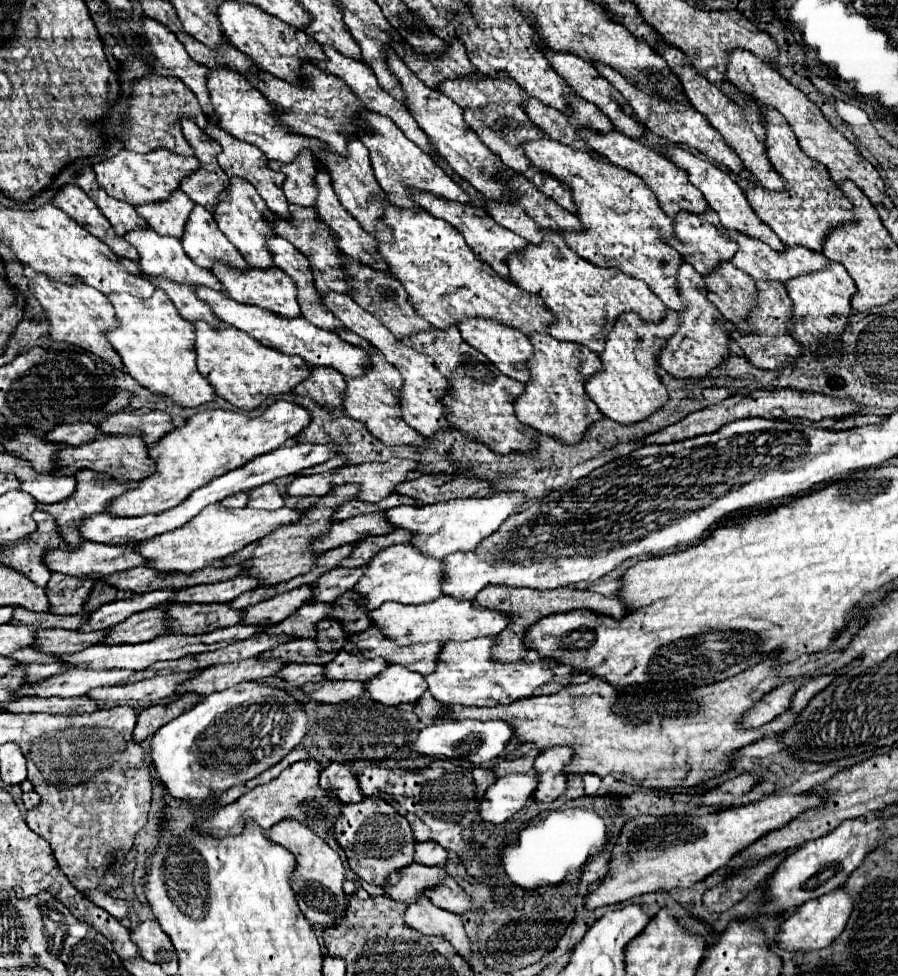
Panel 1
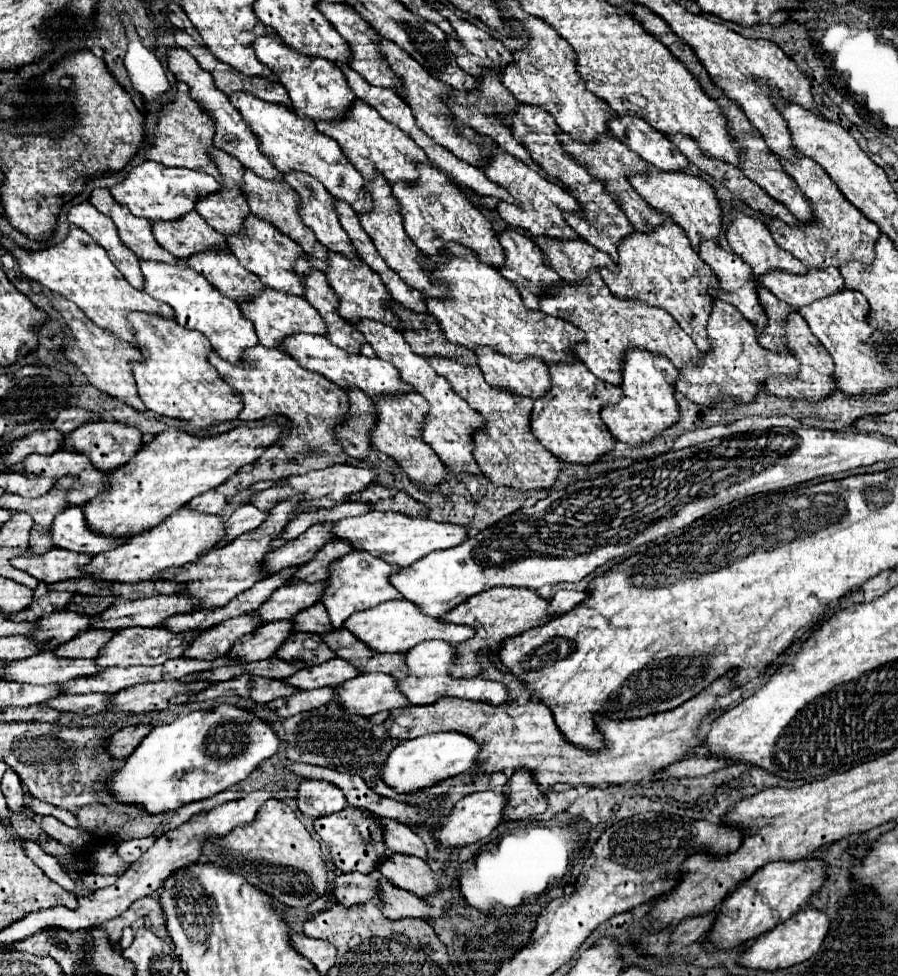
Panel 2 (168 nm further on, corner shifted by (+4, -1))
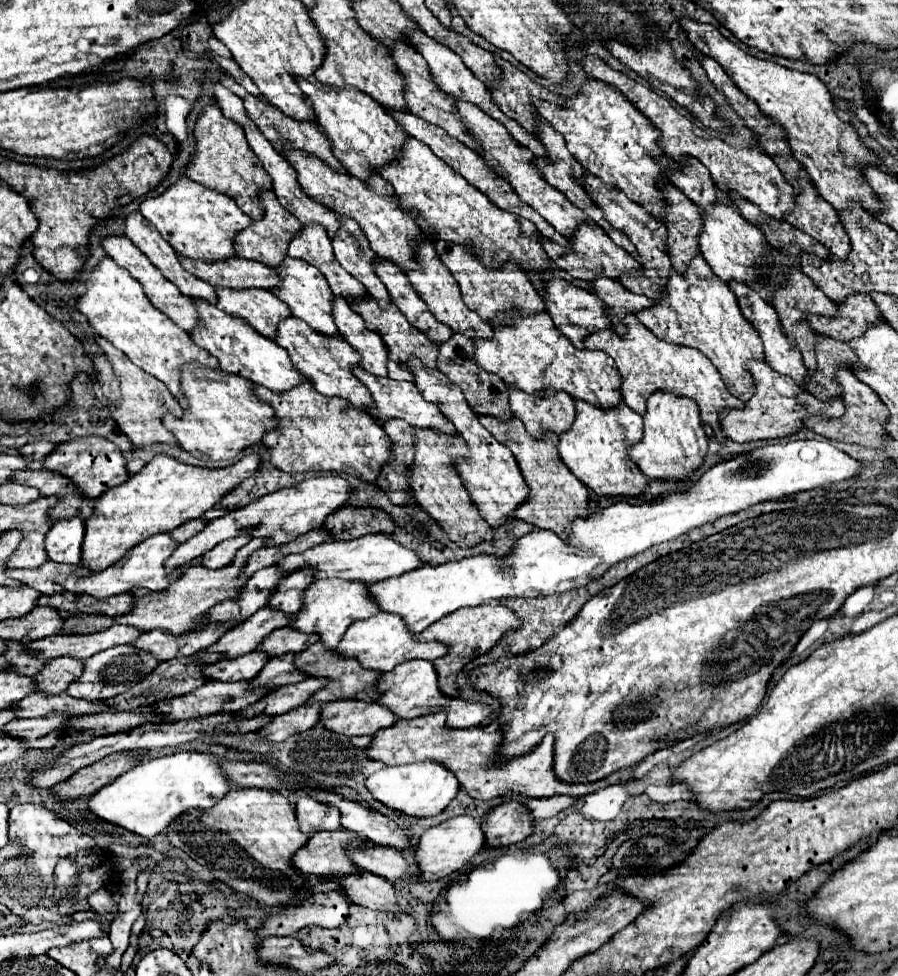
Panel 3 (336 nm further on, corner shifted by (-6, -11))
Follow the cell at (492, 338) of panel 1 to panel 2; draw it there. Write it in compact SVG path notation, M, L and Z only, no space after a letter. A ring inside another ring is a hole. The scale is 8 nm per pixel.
M487 346L477 348L475 354L489 386L509 390L517 396L529 396L533 400L549 392L549 368L543 360L525 358L521 362L513 362Z

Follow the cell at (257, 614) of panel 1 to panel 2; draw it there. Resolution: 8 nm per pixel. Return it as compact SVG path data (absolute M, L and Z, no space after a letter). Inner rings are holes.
M243 614L231 620L225 620L221 626L213 626L193 642L193 646L185 648L183 656L195 658L195 660L215 660L219 656L225 656L233 642L239 640L245 634L251 634L259 626L259 618L255 614Z

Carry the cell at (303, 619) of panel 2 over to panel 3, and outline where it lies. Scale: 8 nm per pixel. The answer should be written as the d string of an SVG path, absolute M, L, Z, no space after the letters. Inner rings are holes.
M283 626L279 630L275 630L263 644L259 644L259 648L267 648L267 652L271 652L271 656L275 654L287 654L287 652L303 652L305 648L309 648L309 644L315 644L319 640L317 634L305 634L299 632L293 626Z

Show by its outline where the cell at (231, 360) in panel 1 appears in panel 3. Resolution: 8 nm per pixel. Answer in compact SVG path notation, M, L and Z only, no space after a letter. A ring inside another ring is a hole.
M307 380L285 392L271 392L259 384L253 384L253 394L275 410L277 426L263 434L263 442L267 448L271 448L271 462L279 470L349 472L375 484L379 464L391 456L391 440L387 440L383 428L367 412L355 408L339 396L327 398L319 394Z

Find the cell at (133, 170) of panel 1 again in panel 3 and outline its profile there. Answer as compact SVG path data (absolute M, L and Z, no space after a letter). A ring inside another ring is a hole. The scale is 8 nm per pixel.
M187 176L177 178L163 194L155 198L147 198L141 202L139 212L151 222L159 234L183 256L187 258L203 258L203 260L219 260L235 256L233 238L241 228L251 224L251 218L241 212L241 208L225 194L203 188Z

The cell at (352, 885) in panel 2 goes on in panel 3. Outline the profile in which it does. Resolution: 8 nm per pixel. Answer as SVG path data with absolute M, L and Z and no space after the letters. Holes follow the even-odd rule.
M333 890L327 894L315 894L311 900L301 902L299 906L287 908L283 914L273 914L259 928L259 934L265 936L289 936L305 926L323 926L323 928L339 928L349 918L351 902L341 890Z

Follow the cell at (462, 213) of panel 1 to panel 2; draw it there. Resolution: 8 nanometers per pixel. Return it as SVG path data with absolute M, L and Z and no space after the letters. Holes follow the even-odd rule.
M505 230L503 234L499 234L499 242L505 250L505 266L499 270L501 276L505 276L511 284L515 284L519 288L527 308L539 310L537 294L541 294L541 286L553 286L553 282L561 282L559 274L549 266L549 262L545 262L545 258L541 258L537 244L529 236L523 236L515 230Z

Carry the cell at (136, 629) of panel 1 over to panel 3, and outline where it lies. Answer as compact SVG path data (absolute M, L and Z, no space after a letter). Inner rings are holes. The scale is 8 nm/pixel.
M73 656L53 658L49 660L47 668L39 672L39 684L43 684L43 688L39 690L47 694L59 694L65 688L69 688L69 684L75 682L81 674L83 674L83 660Z

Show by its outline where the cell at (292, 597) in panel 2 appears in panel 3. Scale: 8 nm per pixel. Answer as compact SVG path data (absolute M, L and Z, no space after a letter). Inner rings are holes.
M265 606L247 618L247 624L239 624L239 628L227 632L227 636L223 636L223 640L211 648L215 648L215 652L227 652L223 658L241 656L243 652L255 650L273 630L291 624L291 620L295 620L295 614L285 614L283 610Z

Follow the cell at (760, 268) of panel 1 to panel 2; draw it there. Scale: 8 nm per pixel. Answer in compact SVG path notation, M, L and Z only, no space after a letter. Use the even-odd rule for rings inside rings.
M837 268L807 270L805 276L777 270L761 276L759 282L779 300L787 302L797 310L801 306L807 306L809 302L815 302L817 298L827 298L829 294L837 294L837 290L847 290Z

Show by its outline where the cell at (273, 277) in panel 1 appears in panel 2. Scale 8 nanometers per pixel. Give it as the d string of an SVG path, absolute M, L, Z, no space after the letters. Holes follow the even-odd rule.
M265 288L261 296L253 298L251 302L239 304L241 312L245 314L245 318L249 318L255 326L255 332L259 336L259 342L263 346L269 348L277 348L281 350L281 342L295 332L307 332L307 334L321 334L325 336L325 322L319 316L319 312L303 298L299 296L291 296L291 294L281 294L273 288Z

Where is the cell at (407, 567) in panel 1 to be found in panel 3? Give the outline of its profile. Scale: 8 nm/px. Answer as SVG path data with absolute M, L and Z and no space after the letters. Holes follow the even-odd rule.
M323 578L315 580L305 594L305 606L299 610L297 618L291 622L293 628L299 628L303 632L317 632L321 636L321 642L327 648L335 648L347 628L363 618L371 618L381 608L375 602L375 598L369 592L369 582L357 582L357 580L343 580L343 578Z

